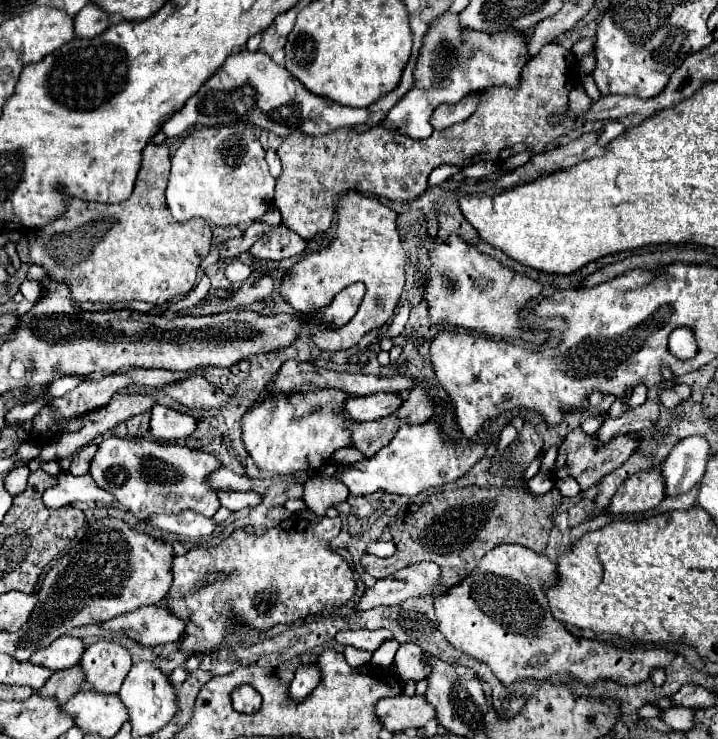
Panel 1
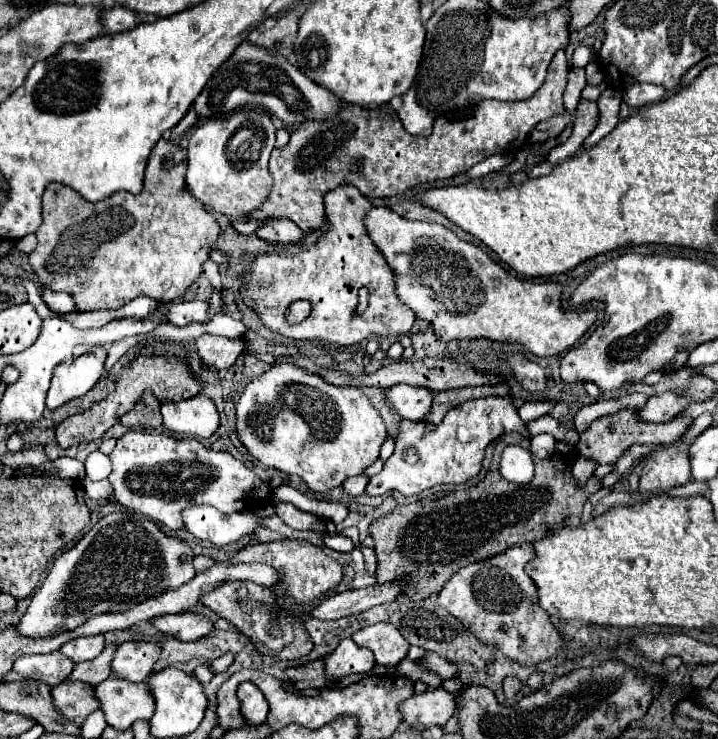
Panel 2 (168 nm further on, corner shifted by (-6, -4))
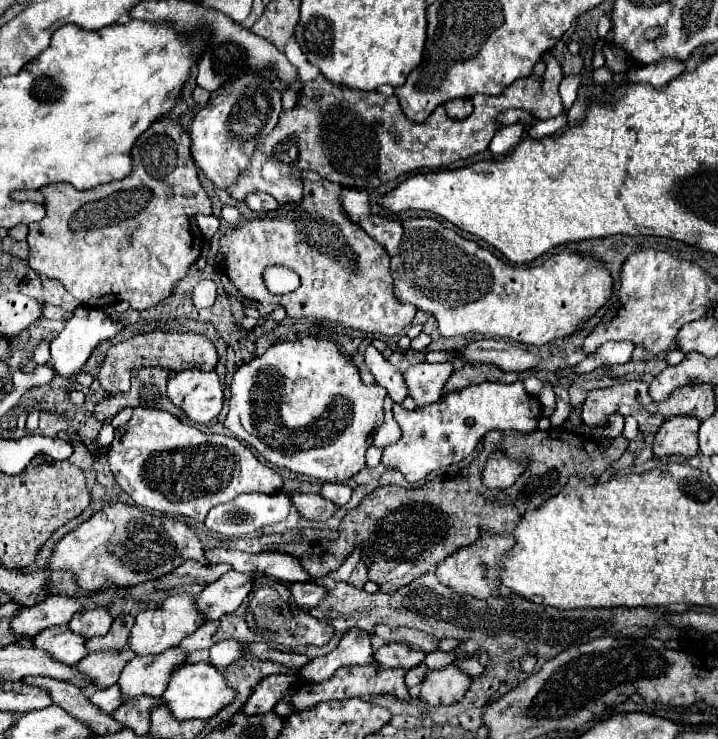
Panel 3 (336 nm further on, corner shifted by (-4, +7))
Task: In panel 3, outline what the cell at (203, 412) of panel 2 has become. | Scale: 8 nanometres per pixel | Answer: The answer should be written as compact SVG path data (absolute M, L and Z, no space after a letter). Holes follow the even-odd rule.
M184 370L168 380L168 398L194 424L216 420L222 410L222 388L216 372Z

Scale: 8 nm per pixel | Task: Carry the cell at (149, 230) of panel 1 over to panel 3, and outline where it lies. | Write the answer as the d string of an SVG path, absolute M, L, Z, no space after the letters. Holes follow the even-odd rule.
M170 118L158 120L136 140L132 162L134 170L128 178L92 190L80 192L70 184L50 184L40 190L46 216L30 226L28 264L38 274L62 282L80 304L90 308L102 308L98 304L108 304L108 300L126 300L134 310L152 308L172 294L174 286L200 258L200 242L192 236L190 218L196 214L212 214L212 204L198 182L188 132Z

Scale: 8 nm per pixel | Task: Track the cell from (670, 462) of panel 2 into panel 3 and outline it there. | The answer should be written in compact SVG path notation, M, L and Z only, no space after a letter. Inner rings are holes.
M676 416L670 418L660 426L654 438L654 458L660 460L664 456L696 456L698 454L698 426L700 422L690 416Z

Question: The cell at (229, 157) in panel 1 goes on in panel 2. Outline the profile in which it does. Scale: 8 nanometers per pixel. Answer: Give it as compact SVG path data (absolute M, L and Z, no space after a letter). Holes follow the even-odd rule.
M242 107L218 119L208 119L190 137L186 185L206 209L244 219L270 193L268 159L276 141L276 127L262 107Z

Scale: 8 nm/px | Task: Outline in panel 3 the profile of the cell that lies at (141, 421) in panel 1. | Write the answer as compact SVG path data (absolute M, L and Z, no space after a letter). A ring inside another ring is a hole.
M138 368L138 370L134 370L130 390L98 402L94 408L94 416L98 420L106 420L108 416L116 416L124 408L144 406L144 408L166 410L174 416L184 418L184 414L166 396L168 378L170 378L170 370L164 370L164 368Z

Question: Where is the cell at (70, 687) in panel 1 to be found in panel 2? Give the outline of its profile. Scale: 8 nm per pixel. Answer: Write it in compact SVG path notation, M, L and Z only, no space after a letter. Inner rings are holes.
M110 643L110 645L104 647L104 651L96 659L76 663L74 671L70 673L70 679L74 679L74 681L86 681L90 685L96 685L96 683L102 683L104 679L108 679L112 675L110 661L114 657L116 647L118 647L116 643Z

